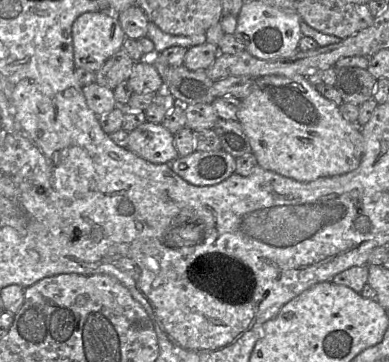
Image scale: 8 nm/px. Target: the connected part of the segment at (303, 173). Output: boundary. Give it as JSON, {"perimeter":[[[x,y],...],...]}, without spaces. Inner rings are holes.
{"perimeter":[[[302,75],[263,76],[255,79],[251,92],[241,100],[237,120],[248,137],[257,164],[265,170],[301,182],[341,176],[357,169],[364,154],[364,139],[357,124],[343,118],[339,106],[323,97]]]}

